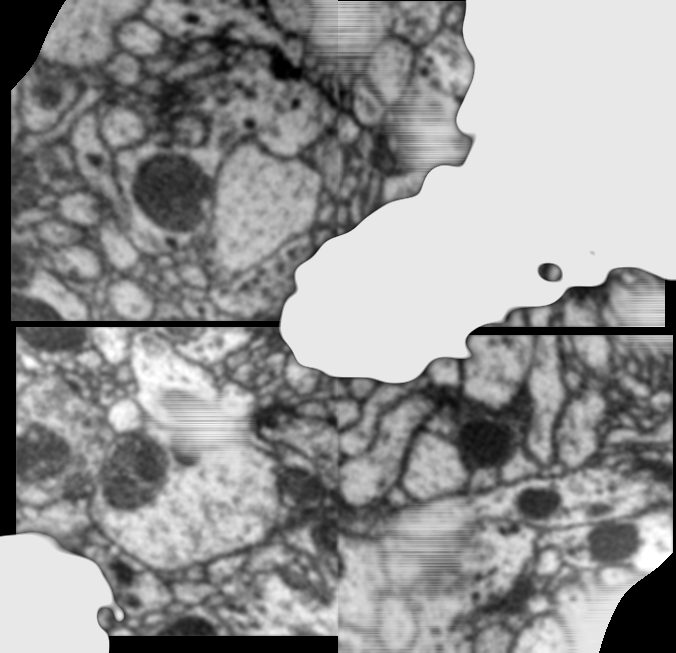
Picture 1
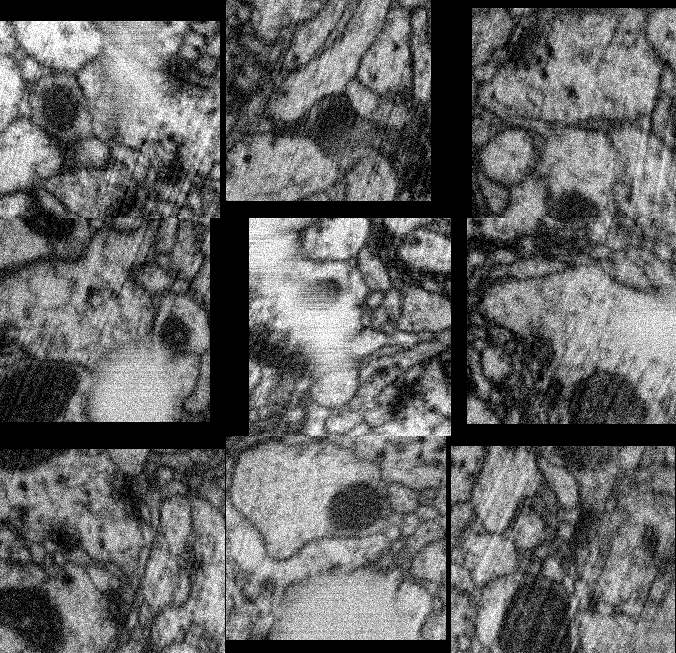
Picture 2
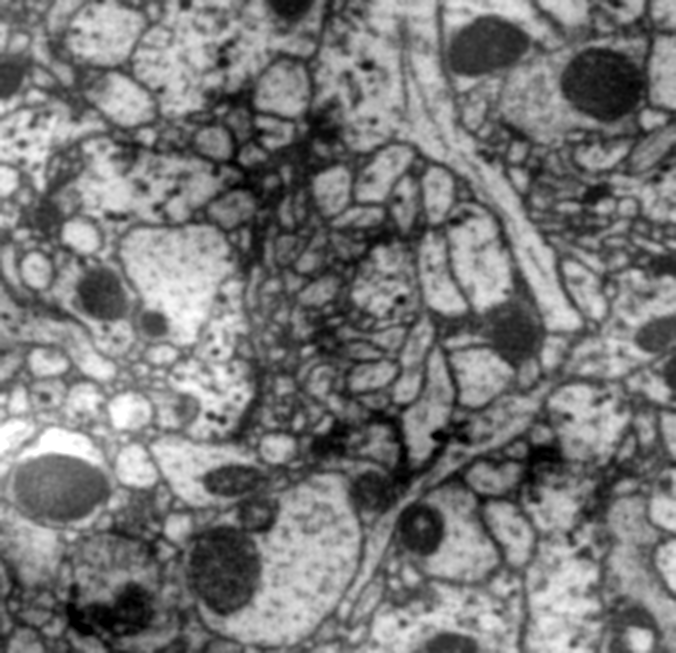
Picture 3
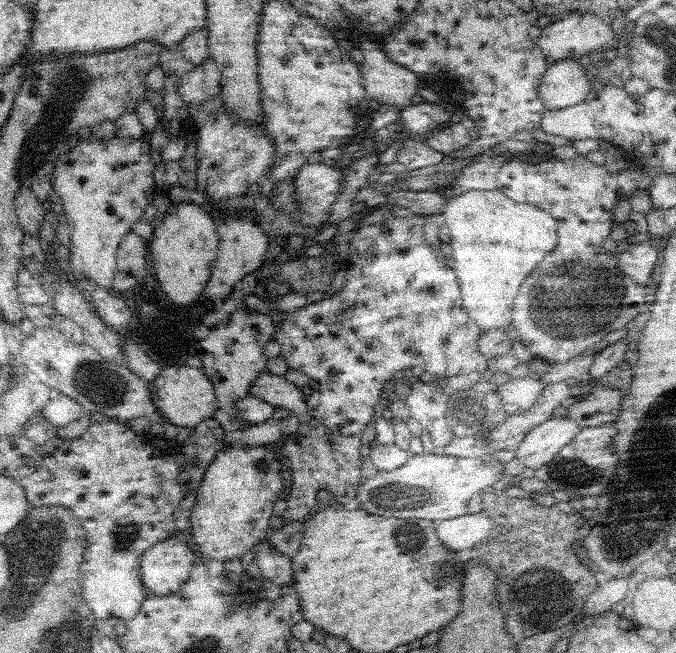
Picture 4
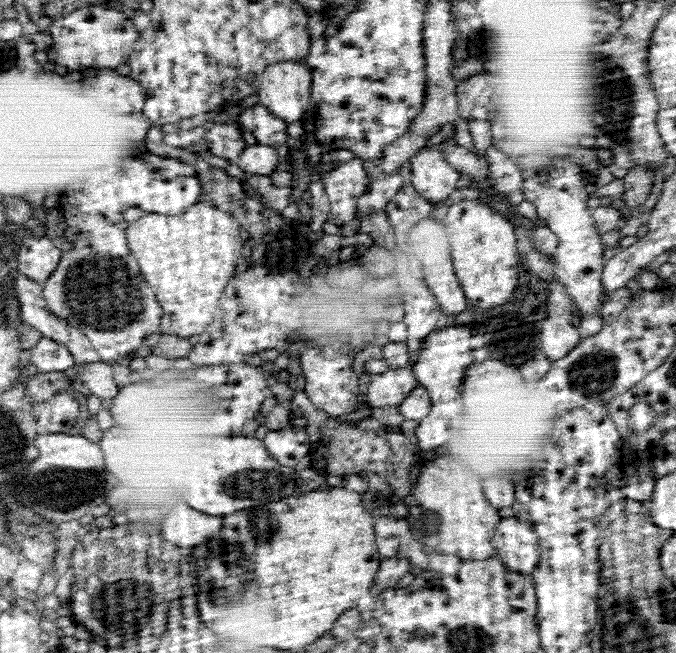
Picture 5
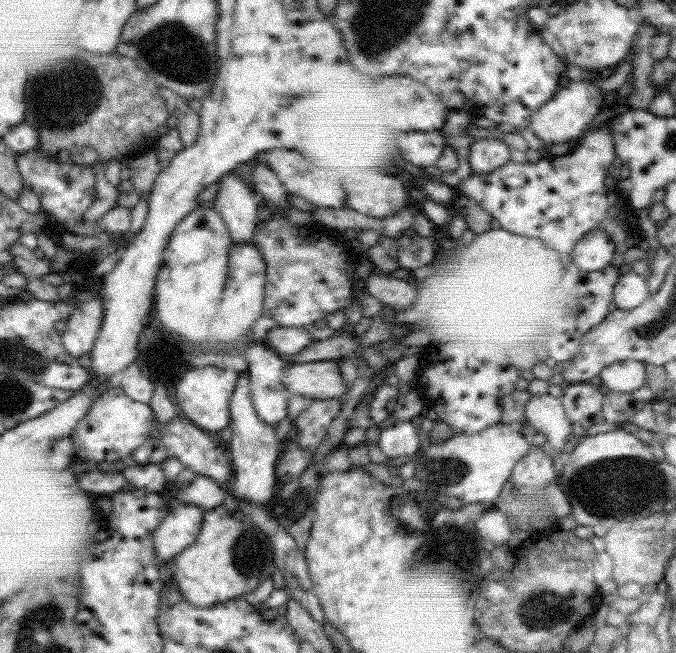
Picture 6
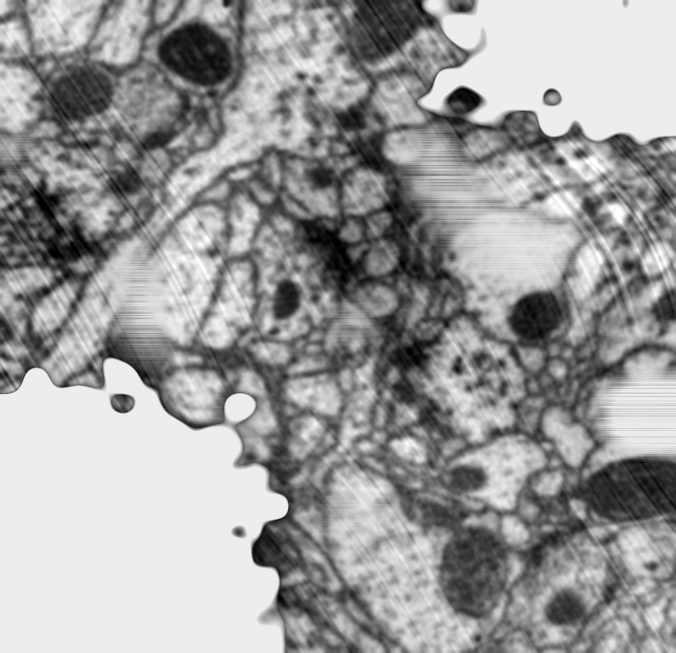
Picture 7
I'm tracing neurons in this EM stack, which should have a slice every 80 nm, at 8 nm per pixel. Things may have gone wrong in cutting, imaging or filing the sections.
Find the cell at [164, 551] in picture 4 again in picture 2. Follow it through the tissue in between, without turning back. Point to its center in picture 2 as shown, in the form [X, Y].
[504, 161]

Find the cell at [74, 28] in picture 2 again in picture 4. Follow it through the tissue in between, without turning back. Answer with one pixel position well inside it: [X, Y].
[1, 32]

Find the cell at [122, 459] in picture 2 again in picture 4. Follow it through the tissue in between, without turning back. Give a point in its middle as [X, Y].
[388, 84]

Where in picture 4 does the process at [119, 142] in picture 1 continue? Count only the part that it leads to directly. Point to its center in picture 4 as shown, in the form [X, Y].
[638, 261]

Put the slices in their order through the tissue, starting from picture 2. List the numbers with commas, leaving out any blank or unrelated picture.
2, 7, 6, 3, 1, 5, 4

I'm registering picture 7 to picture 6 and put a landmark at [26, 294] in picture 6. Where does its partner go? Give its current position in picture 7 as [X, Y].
[14, 260]

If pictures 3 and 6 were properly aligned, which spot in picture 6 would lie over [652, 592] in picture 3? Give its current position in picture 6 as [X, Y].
[34, 587]

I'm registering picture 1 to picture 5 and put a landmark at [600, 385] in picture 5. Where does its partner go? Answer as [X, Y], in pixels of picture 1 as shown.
[537, 515]

